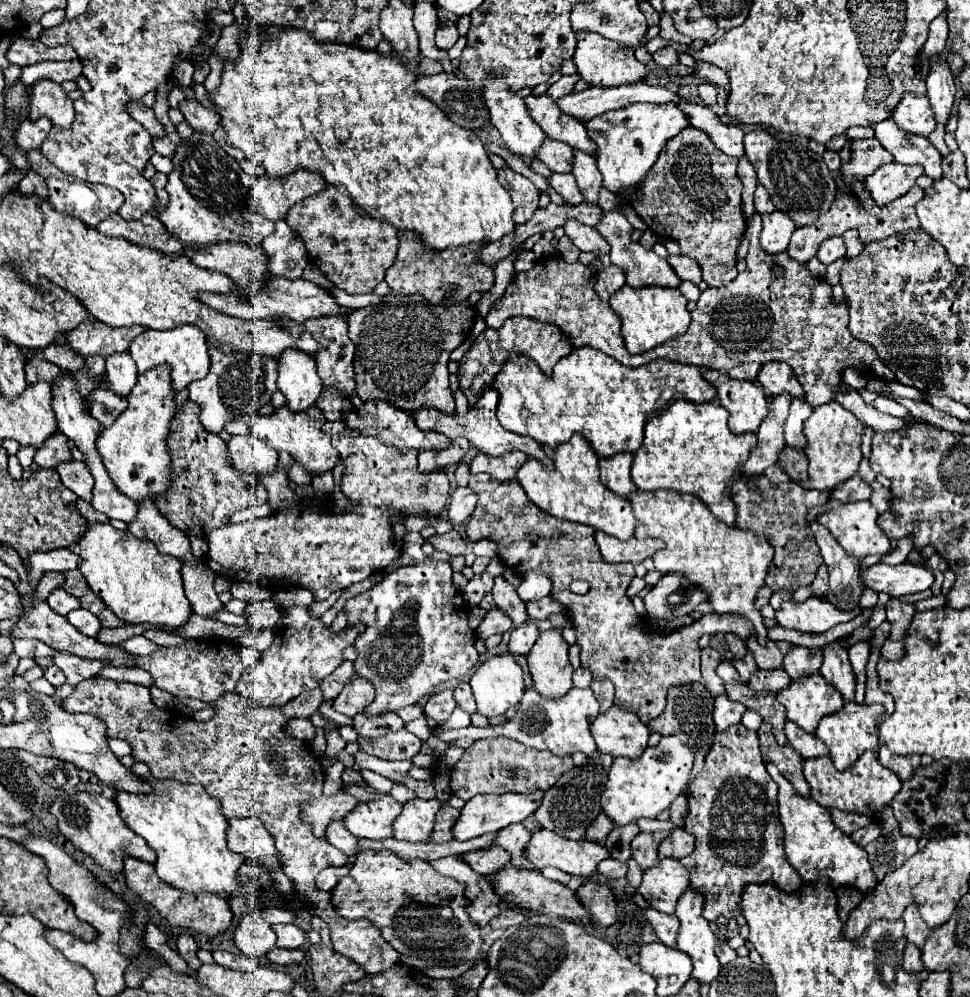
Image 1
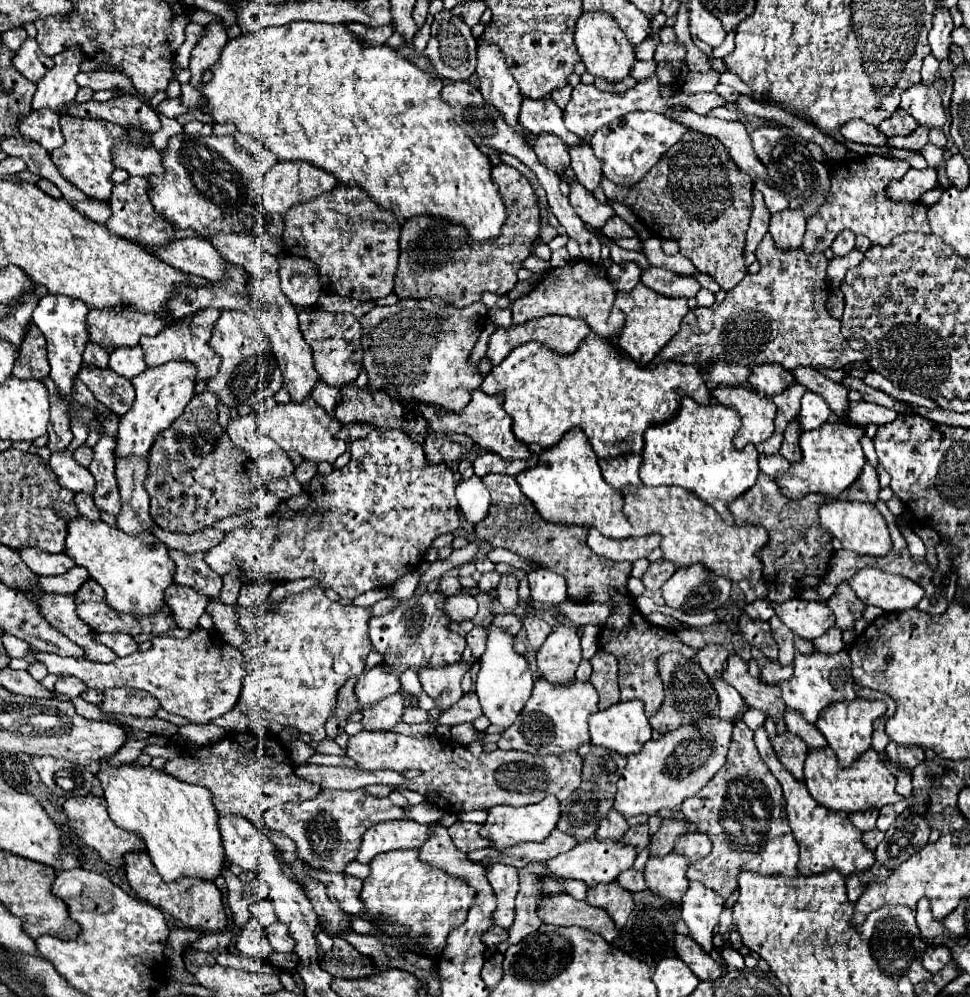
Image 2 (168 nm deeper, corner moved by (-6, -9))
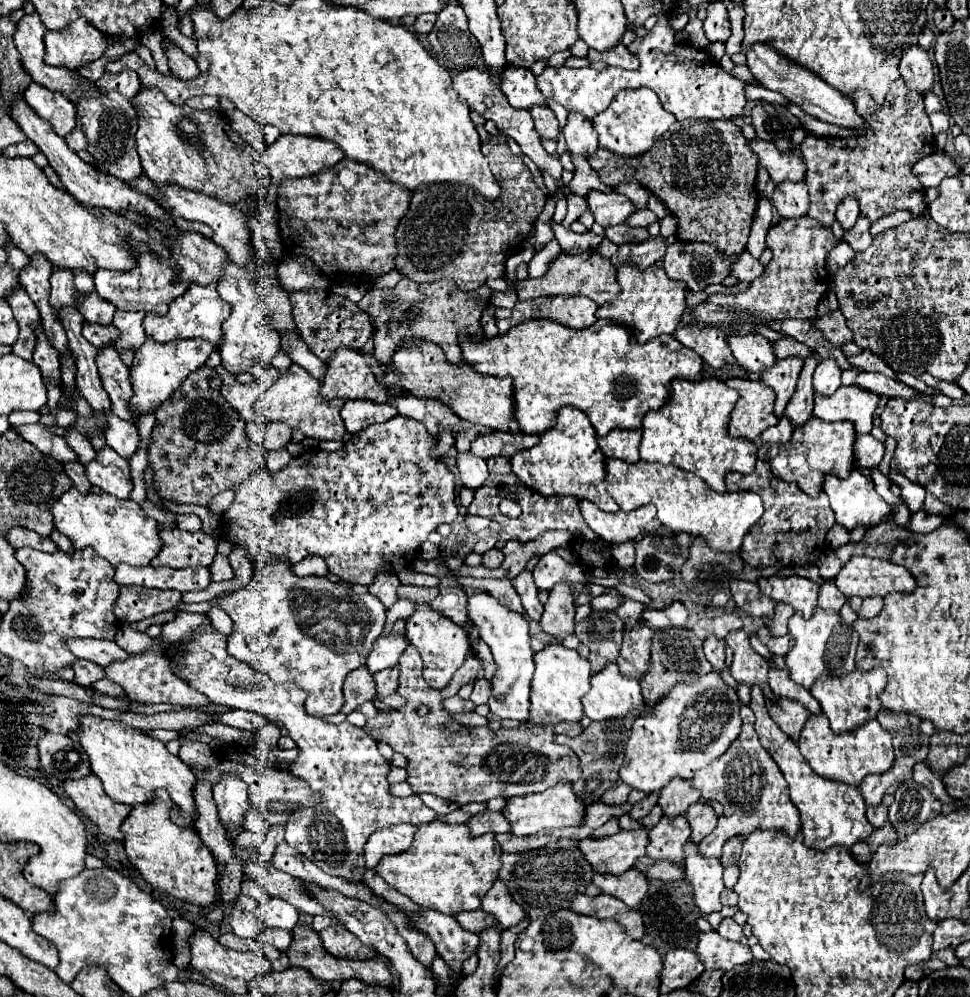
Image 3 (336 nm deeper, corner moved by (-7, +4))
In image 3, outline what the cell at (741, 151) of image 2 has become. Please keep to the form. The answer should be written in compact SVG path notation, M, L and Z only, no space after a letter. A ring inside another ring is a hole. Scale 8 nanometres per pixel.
M754 140L748 144L756 152L758 162L770 172L770 178L774 184L780 184L784 180L800 182L806 178L808 168L800 156L784 154L776 146L772 146L772 142L764 142L764 140Z

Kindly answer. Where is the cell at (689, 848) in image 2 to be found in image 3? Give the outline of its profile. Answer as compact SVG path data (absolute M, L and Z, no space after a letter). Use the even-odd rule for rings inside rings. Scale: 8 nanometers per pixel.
M704 802L692 804L686 812L686 818L692 826L692 842L700 842L704 836L708 836L716 828L716 820L718 820L712 806Z

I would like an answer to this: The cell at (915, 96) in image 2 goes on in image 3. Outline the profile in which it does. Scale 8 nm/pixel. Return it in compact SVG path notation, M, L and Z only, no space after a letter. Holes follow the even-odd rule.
M918 44L910 46L900 58L900 74L908 82L910 88L918 90L920 94L930 92L932 78L934 78L934 66L932 66L930 52Z

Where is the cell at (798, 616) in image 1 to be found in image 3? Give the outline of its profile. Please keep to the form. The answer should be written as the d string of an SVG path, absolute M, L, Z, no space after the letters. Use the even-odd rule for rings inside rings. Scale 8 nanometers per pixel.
M776 574L770 578L758 578L756 584L760 586L764 596L776 602L790 604L794 610L800 610L804 618L810 618L818 604L818 584L796 574L792 576Z

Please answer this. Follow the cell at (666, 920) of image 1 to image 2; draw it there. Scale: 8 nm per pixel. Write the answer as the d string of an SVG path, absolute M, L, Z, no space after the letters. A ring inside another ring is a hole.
M675 935L675 953L701 981L715 981L723 973L723 969L709 957L709 953L705 953L699 943L687 935Z

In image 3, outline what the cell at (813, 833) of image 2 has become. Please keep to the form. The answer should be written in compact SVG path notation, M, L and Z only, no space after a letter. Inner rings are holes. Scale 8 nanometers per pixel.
M752 686L750 708L752 708L754 716L756 716L758 738L760 738L762 746L770 752L774 762L778 764L780 772L784 774L784 778L788 782L790 796L794 796L794 800L796 800L796 808L800 810L800 818L802 818L802 832L804 832L806 846L812 846L816 850L826 850L830 846L852 846L854 842L864 840L866 836L870 836L874 832L874 828L866 820L866 804L864 804L864 798L860 798L860 788L852 786L852 784L844 784L844 782L840 784L836 780L828 780L828 778L818 776L808 766L806 758L800 754L798 744L790 736L786 736L776 726L776 722L770 718L768 710L766 710L766 704L764 704L762 690L758 686ZM816 816L818 816L818 822L816 822ZM820 816L824 820L820 820ZM826 818L828 818L828 822L826 822Z

